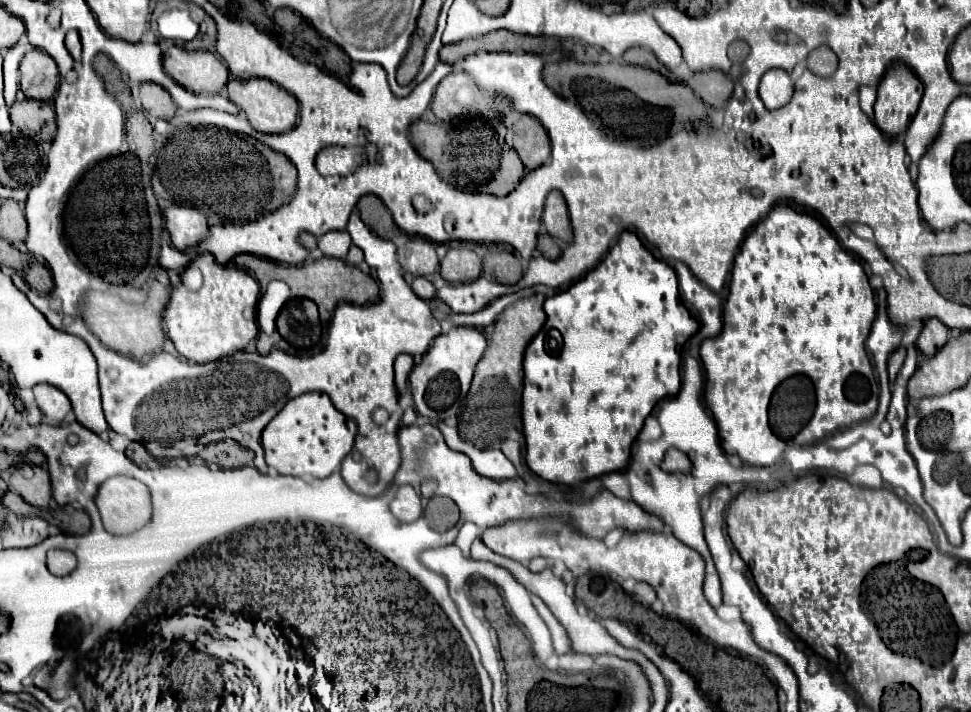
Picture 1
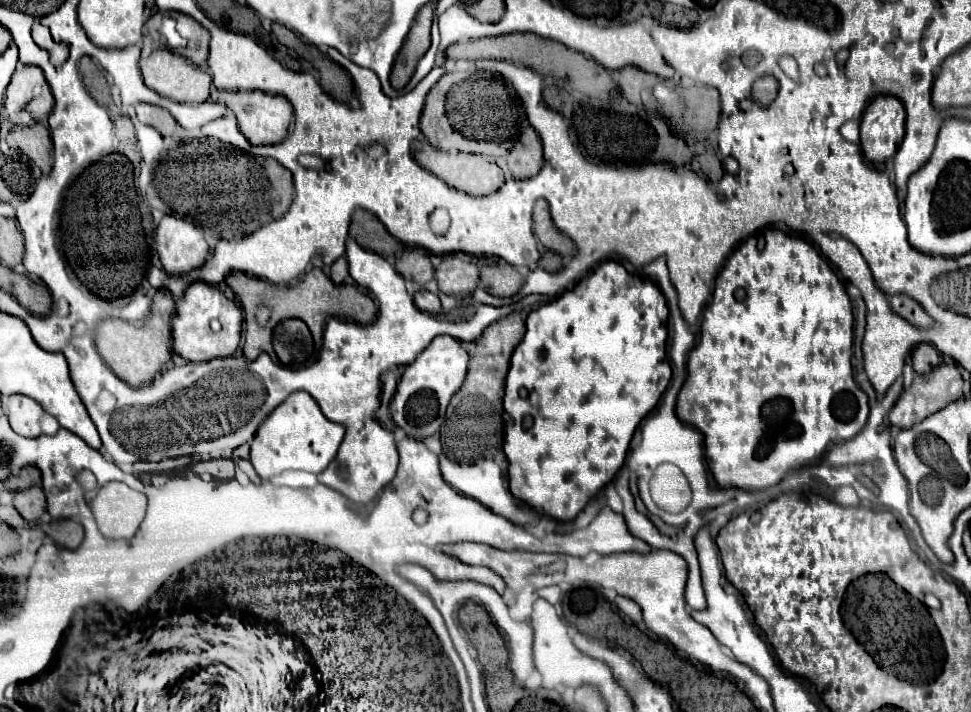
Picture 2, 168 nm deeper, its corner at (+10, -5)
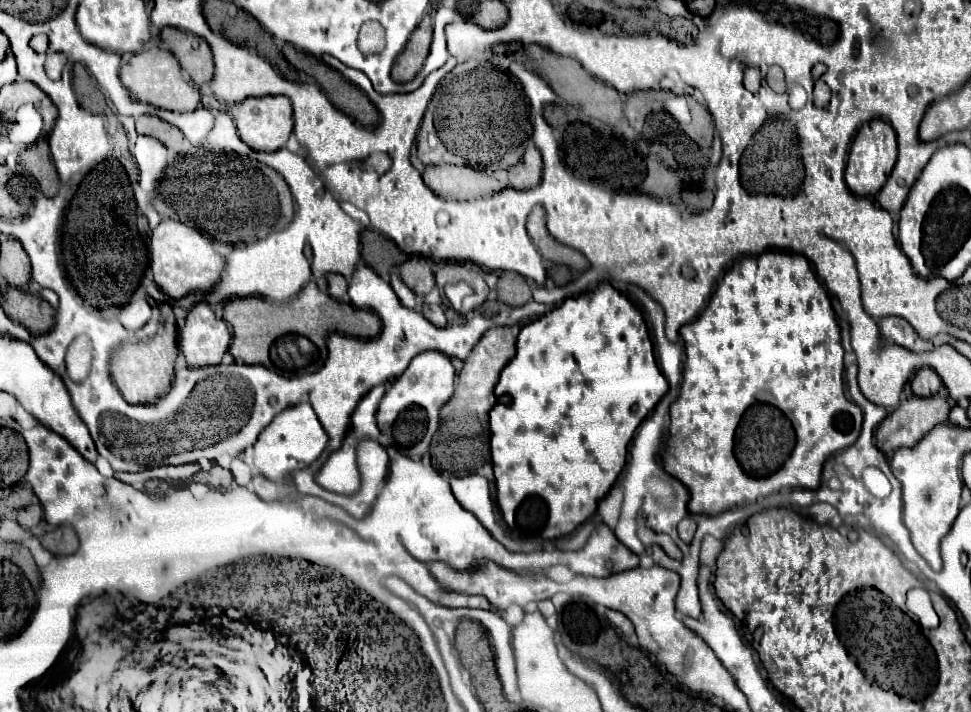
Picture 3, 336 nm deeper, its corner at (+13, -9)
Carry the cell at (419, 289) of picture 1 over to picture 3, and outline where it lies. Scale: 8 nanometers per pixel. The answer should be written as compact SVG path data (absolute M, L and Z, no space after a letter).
M422 305L422 315L434 323L436 327L444 327L446 325L446 317L444 317L444 309L440 305Z

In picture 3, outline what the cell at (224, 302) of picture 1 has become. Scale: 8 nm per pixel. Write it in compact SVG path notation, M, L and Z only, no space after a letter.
M200 301L186 315L178 345L190 367L204 367L222 361L230 347L230 339L232 331L224 319L218 319L206 301Z

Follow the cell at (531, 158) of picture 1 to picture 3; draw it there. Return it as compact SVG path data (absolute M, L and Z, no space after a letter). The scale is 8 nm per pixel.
M528 145L524 151L524 157L508 169L508 179L512 189L532 189L540 183L542 177L542 155L536 149L536 145Z

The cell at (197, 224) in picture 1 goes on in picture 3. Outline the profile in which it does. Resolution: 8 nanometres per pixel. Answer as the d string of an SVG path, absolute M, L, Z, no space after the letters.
M162 219L150 237L150 267L158 287L168 297L180 299L186 293L210 291L212 285L216 285L216 281L220 279L224 261L222 255L212 249L212 243L196 229L174 219Z

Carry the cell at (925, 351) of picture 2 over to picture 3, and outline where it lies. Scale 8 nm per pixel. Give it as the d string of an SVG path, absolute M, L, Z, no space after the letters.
M922 367L916 371L916 375L912 377L912 391L914 395L920 395L920 397L928 397L928 395L934 395L942 389L942 381L938 377L938 373L932 369L932 367Z

